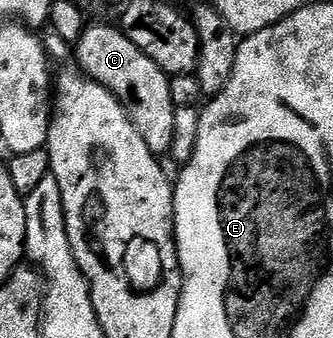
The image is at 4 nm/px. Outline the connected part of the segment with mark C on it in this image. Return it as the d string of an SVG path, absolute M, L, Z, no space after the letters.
M86 24L81 37L75 42L75 65L84 76L115 94L135 131L143 135L143 143L147 143L152 153L165 155L170 152L177 110L171 99L170 74L151 63L151 59L147 59L147 55L143 55L143 51L139 51L139 47L135 47L135 43L131 43L116 24Z

